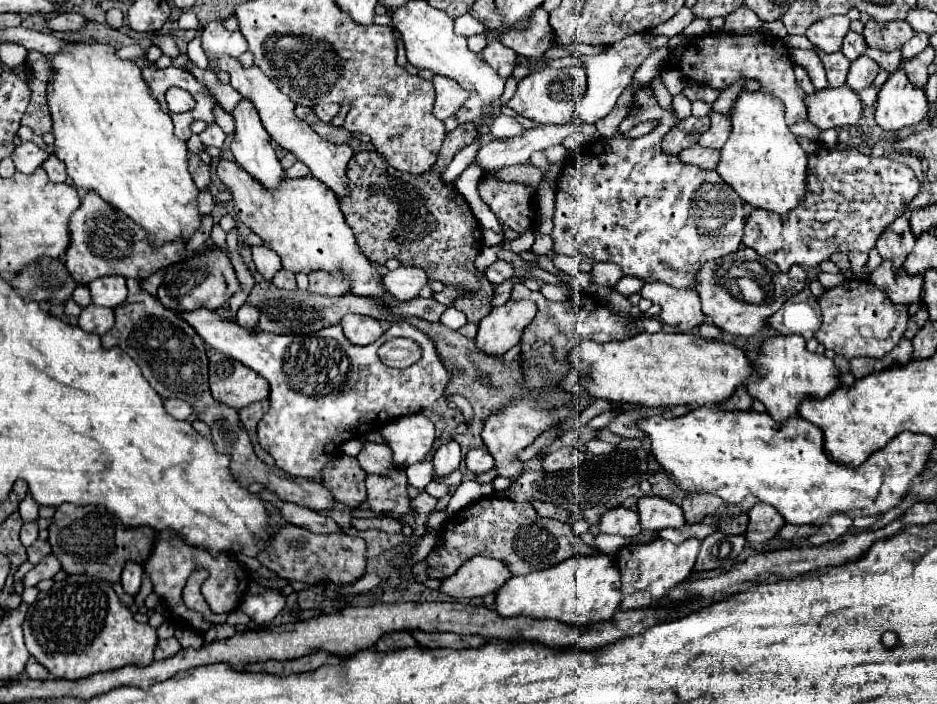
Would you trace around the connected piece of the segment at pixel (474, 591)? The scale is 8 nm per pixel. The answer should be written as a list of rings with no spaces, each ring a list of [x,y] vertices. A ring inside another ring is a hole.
[[[474,556],[466,560],[454,576],[442,580],[438,590],[452,598],[486,596],[490,592],[496,592],[510,576],[510,570],[502,562],[494,558]]]

